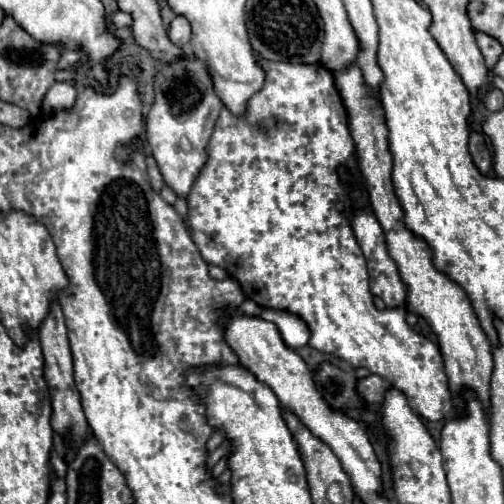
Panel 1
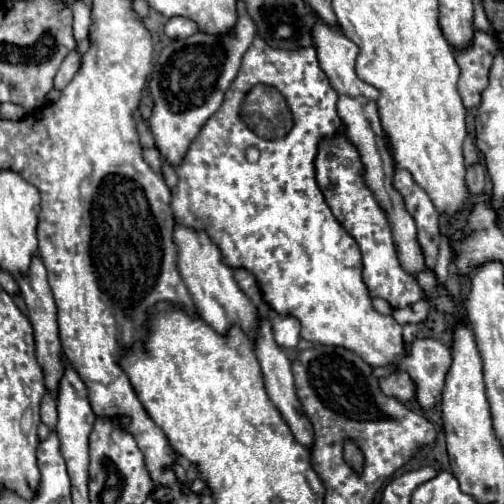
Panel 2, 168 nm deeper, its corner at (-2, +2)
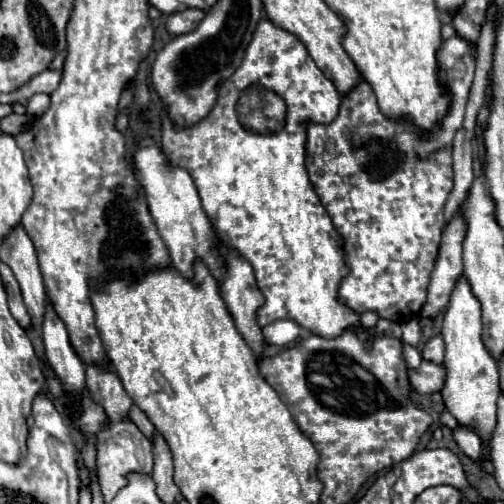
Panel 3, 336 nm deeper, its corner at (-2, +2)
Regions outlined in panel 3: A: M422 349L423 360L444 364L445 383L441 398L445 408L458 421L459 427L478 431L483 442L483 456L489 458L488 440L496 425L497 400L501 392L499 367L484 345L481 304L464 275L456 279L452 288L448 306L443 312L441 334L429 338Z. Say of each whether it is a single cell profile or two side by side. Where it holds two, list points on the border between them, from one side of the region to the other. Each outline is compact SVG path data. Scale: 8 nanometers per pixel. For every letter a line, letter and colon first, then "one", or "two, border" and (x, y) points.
A: two, border (441, 334), (440, 337), (444, 344), (443, 363)

